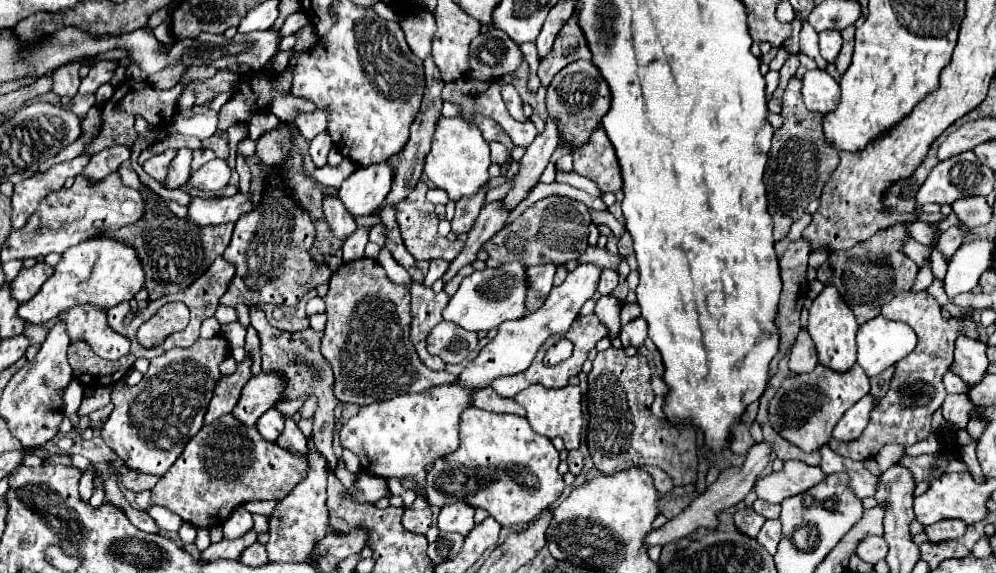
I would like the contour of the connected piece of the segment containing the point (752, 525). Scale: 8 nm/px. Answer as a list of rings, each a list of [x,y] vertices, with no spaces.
[[[746,507],[746,509],[740,509],[734,513],[734,523],[740,531],[744,531],[744,535],[750,535],[750,537],[756,537],[760,527],[764,525],[764,517],[760,513],[756,513],[754,509]]]

